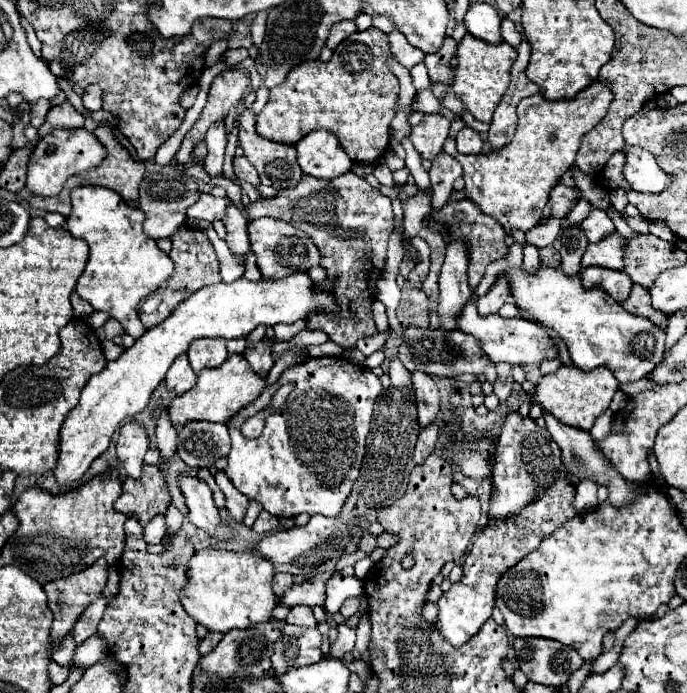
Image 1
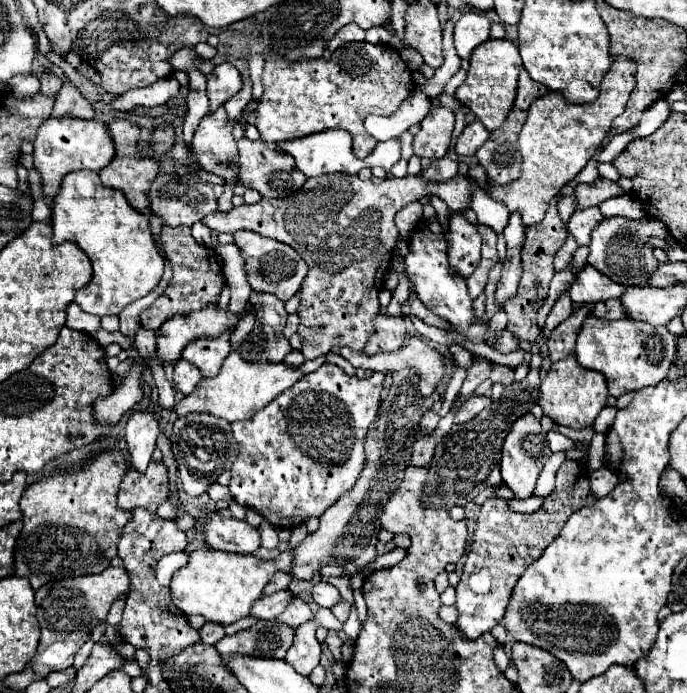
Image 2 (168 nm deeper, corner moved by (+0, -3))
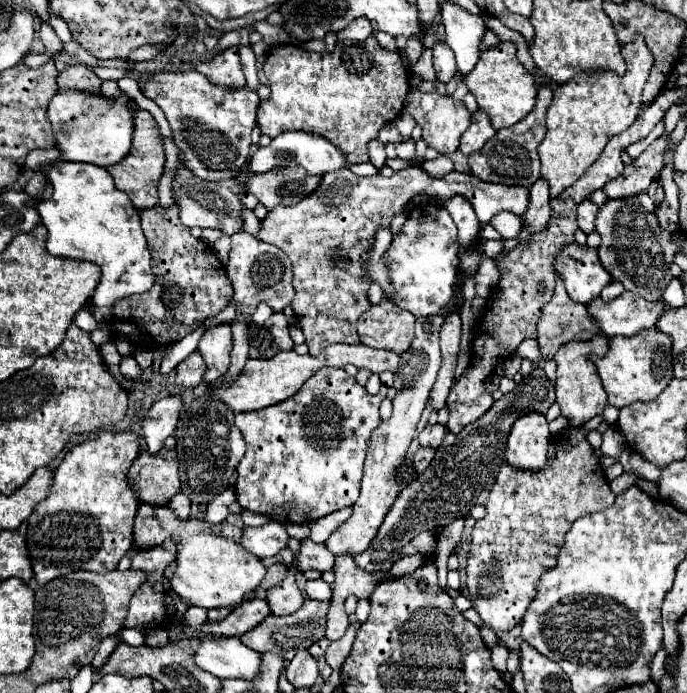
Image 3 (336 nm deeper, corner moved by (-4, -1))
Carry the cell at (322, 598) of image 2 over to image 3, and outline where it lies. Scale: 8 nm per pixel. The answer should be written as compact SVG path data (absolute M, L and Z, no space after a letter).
M317 579L317 581L307 581L305 585L305 591L311 599L317 599L317 601L329 601L331 599L331 585L325 583L323 579Z

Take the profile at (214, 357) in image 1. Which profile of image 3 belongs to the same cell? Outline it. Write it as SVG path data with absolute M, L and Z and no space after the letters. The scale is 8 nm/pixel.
M215 325L209 327L201 341L197 351L201 353L207 371L203 381L205 383L215 383L221 375L227 373L229 369L229 353L231 353L231 327L229 325Z

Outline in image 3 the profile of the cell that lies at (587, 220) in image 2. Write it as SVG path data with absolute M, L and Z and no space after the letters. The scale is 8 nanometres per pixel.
M589 199L581 201L581 205L577 207L577 223L579 223L579 229L583 233L593 233L595 231L597 213L599 213L599 207L593 201L589 201Z

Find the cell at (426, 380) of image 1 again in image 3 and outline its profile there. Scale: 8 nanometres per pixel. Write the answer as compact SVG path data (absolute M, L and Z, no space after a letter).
M427 425L421 433L419 433L419 443L423 447L439 447L441 441L443 441L443 435L445 435L445 427L443 425Z

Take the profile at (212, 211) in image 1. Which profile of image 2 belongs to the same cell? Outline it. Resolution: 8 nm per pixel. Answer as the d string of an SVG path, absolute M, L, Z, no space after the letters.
M457 173L457 177L445 183L429 183L421 175L405 175L405 177L389 177L383 183L375 185L371 179L363 181L357 175L321 175L305 181L297 195L289 199L261 199L255 205L233 207L229 213L215 211L205 219L209 229L221 233L235 233L241 229L255 231L263 237L281 241L293 247L301 259L307 263L309 273L301 285L301 301L299 301L299 337L301 337L301 353L305 359L315 359L319 355L327 355L333 347L351 347L353 351L363 351L369 335L373 333L373 315L377 315L377 293L383 289L383 277L387 275L393 259L395 239L399 235L395 227L395 213L403 209L411 201L419 201L425 195L437 195L447 203L451 211L467 211L471 209L471 197L477 183L469 175Z

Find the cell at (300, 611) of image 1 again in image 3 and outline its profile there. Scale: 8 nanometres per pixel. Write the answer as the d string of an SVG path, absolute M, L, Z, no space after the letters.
M289 571L285 581L277 589L267 591L267 603L273 615L291 615L303 605L303 593L295 585L295 573Z

